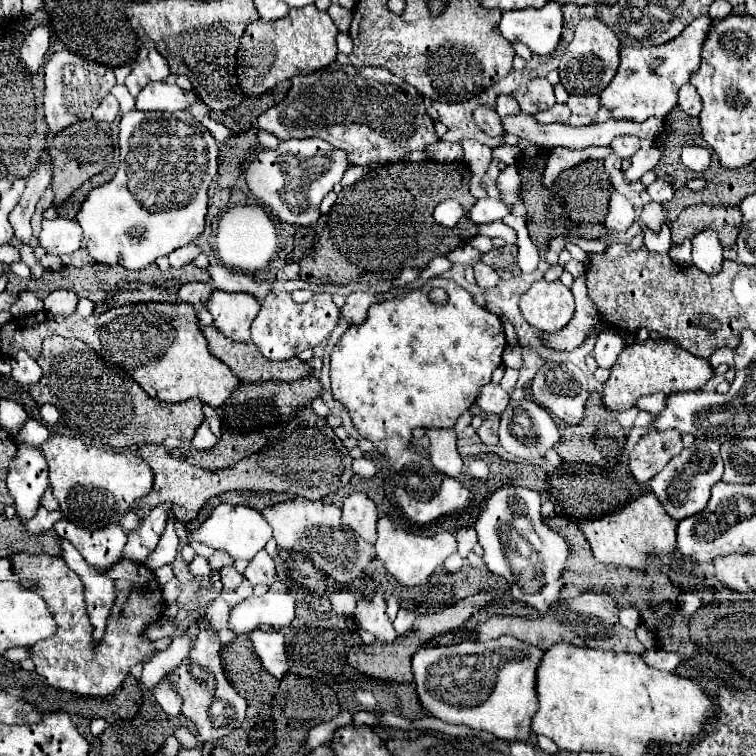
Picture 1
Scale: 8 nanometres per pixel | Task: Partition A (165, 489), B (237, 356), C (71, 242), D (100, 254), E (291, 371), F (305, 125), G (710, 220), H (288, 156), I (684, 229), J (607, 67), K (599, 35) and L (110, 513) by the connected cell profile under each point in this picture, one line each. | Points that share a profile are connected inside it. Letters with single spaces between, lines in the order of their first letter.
A
B E
C
D
F
G I
H
J K
L

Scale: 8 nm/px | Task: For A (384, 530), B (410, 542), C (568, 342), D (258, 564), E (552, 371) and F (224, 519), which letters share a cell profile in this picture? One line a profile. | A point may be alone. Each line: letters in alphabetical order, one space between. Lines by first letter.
A B
C
D
E
F

